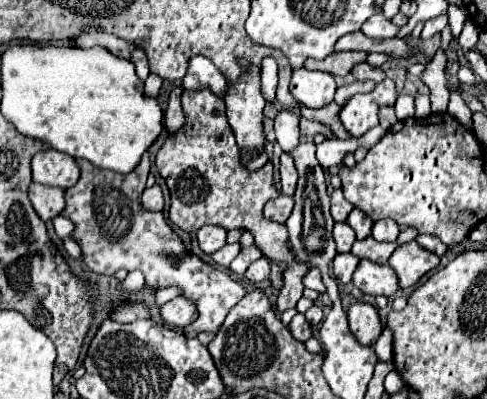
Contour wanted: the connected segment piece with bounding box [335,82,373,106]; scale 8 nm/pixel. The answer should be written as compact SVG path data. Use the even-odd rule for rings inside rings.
M353 82L353 84L343 84L343 86L337 90L337 94L335 94L335 102L337 102L339 106L343 106L343 104L353 96L353 92L369 92L371 88L373 88L371 82L363 82L363 84L357 84L357 82Z

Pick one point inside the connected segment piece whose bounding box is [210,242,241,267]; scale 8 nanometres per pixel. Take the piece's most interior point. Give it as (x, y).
(224, 256)

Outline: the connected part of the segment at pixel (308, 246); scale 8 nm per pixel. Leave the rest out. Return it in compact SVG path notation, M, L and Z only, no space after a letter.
M303 140L297 146L297 150L291 152L291 156L295 158L299 182L297 182L297 190L293 194L293 200L295 200L293 212L285 222L285 226L289 228L289 242L291 242L295 258L301 264L307 264L309 268L317 268L321 272L321 280L327 288L327 296L331 298L331 302L335 302L335 300L339 300L339 290L337 290L337 282L329 276L329 264L337 256L337 250L335 250L335 242L333 242L333 234L331 234L333 218L329 212L329 194L327 194L327 184L325 184L325 172L315 158L315 144L311 140Z

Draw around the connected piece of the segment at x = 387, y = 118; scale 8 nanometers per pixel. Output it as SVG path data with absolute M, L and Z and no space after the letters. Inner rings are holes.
M383 107L379 110L379 124L387 131L398 121L393 107Z

